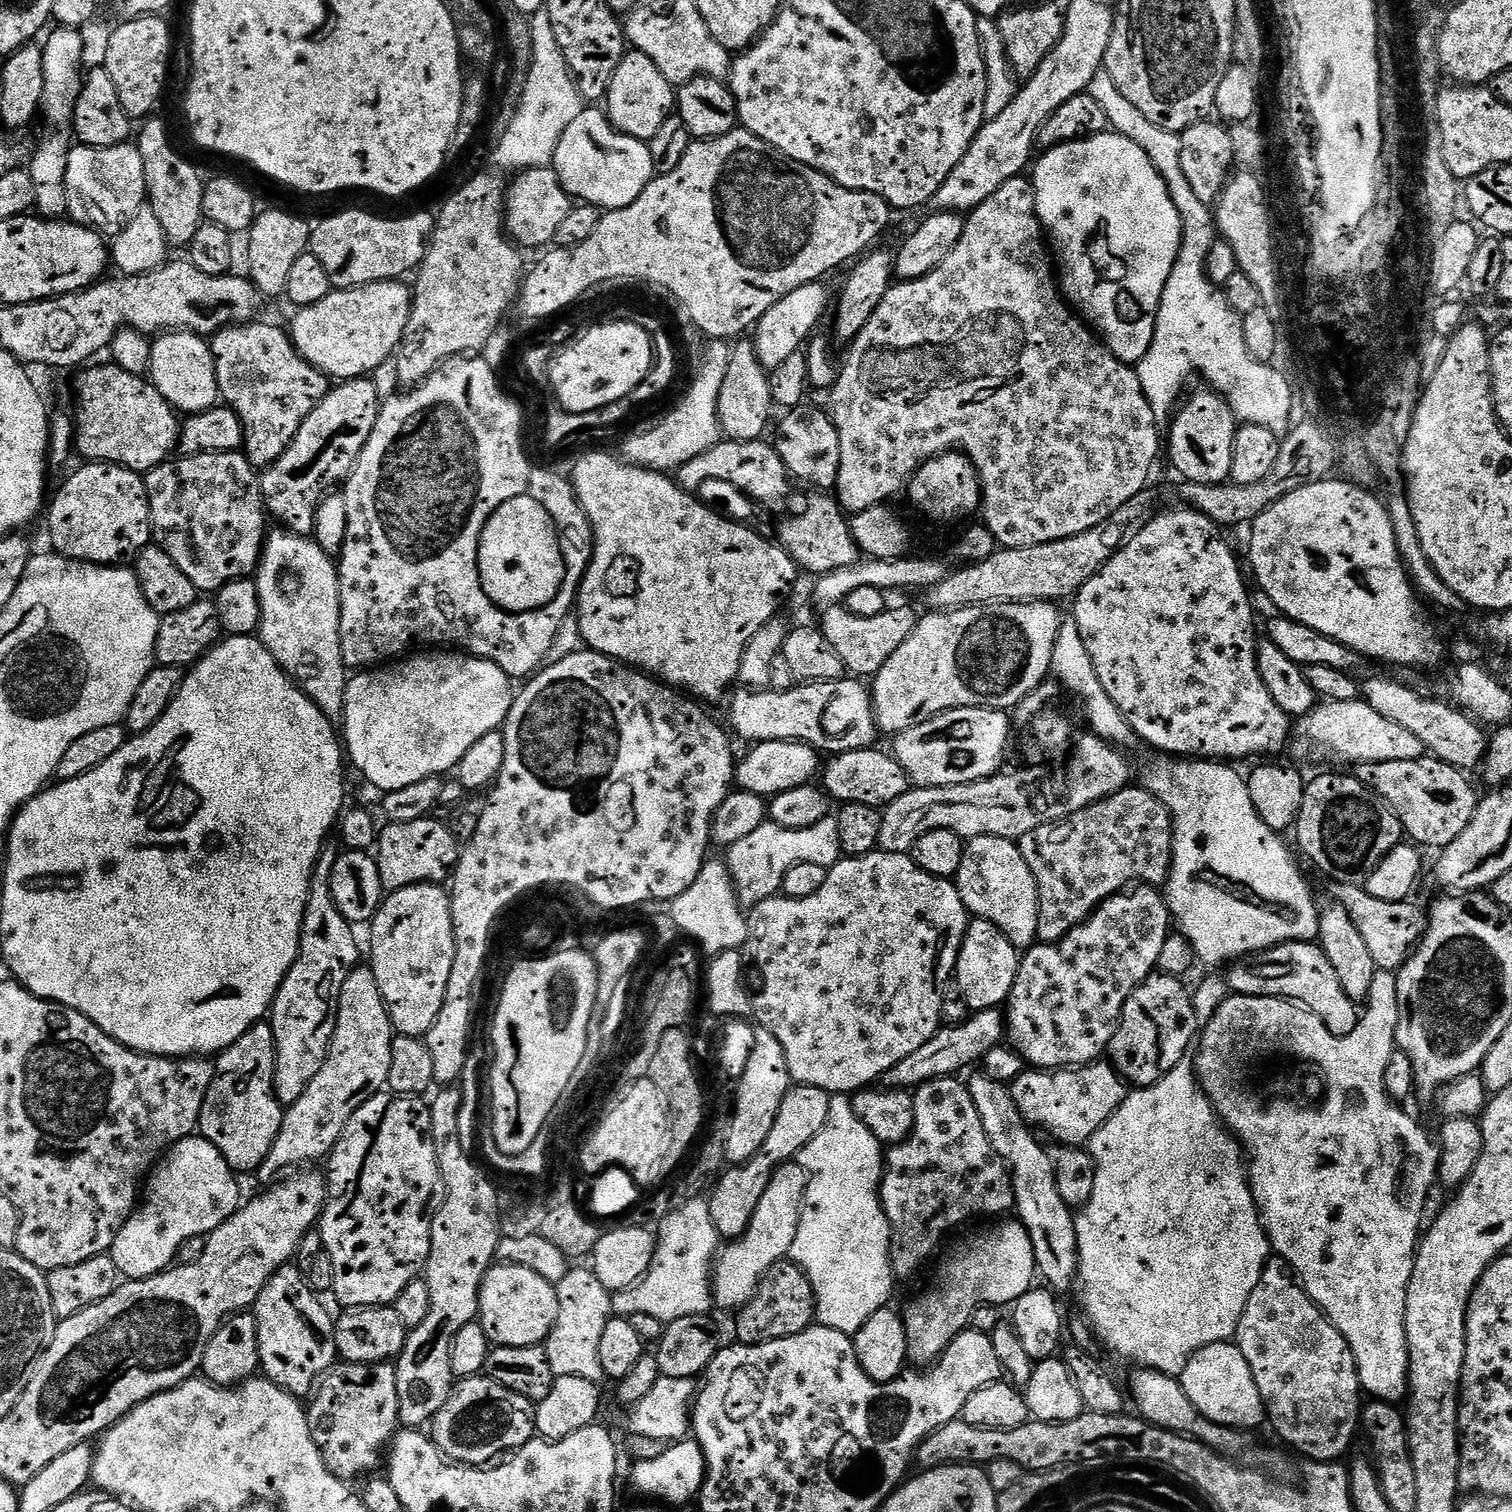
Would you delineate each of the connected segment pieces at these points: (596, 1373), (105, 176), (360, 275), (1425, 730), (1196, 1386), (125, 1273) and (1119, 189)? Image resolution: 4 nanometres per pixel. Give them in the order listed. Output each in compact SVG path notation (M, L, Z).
M569 1267L566 1278L558 1282L558 1318L546 1341L550 1368L558 1376L581 1376L600 1384L605 1379L602 1362L598 1362L598 1342L602 1342L602 1330L613 1315L613 1293L595 1276L591 1267Z
M129 142L109 148L73 147L66 162L66 202L68 216L75 223L87 224L108 238L115 238L140 210L146 206L148 187L146 186L146 166L142 166L142 154L135 143Z
M340 212L337 216L328 216L320 225L312 228L312 238L310 241L310 251L318 258L318 262L322 262L322 266L326 270L326 274L330 274L330 282L333 289L342 288L361 288L364 284L373 284L379 280L398 280L407 277L407 272L415 273L419 269L420 263L424 260L424 256L428 253L428 245L432 238L432 230L434 227L433 213L416 212L413 216L400 216L397 220L387 220L384 216L375 216L372 212Z
M1384 676L1363 681L1362 698L1367 704L1374 706L1374 710L1378 710L1382 718L1390 718L1390 722L1406 726L1406 730L1416 735L1435 759L1461 770L1479 769L1483 765L1484 758L1488 755L1489 737L1486 732L1484 736L1485 729L1459 707L1448 702L1443 704L1440 700L1427 700L1426 697L1419 696L1414 689L1407 688L1396 680L1387 680Z
M1235 1343L1211 1344L1198 1350L1178 1373L1178 1379L1186 1390L1186 1398L1194 1402L1197 1410L1225 1428L1253 1430L1265 1423L1264 1403L1258 1394L1254 1374L1250 1374L1250 1362L1242 1358L1242 1350Z
M193 1134L169 1148L147 1177L142 1203L129 1216L122 1230L118 1230L118 1238L114 1238L112 1243L110 1255L114 1266L118 1266L121 1277L128 1280L145 1280L147 1276L168 1271L173 1267L175 1260L172 1259L179 1254L183 1244L207 1238L215 1228L222 1226L222 1222L229 1220L242 1204L240 1184L236 1180L239 1180L237 1173L233 1172L226 1158L218 1154L218 1146L211 1144L205 1136Z
M1108 130L1101 136L1085 135L1081 139L1070 141L1069 144L1060 144L1056 148L1047 149L1043 155L1041 160L1039 157L1035 161L1036 173L1031 173L1030 179L1032 189L1036 192L1036 213L1047 239L1051 241L1050 248L1054 253L1055 263L1058 265L1059 287L1069 305L1095 329L1106 347L1122 363L1135 366L1139 364L1140 359L1146 354L1146 350L1150 350L1150 346L1154 342L1160 299L1164 293L1166 282L1174 270L1174 262L1178 258L1178 250L1182 242L1182 222L1178 214L1178 206L1174 206L1174 198L1170 198L1170 190L1166 186L1166 182L1162 182L1158 170L1154 170L1154 162L1150 162L1146 150L1142 150L1142 146L1134 146L1134 142L1130 142L1130 138L1120 136L1115 130Z

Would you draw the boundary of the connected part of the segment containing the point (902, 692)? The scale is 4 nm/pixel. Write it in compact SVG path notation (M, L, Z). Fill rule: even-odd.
M1031 600L1028 604L983 604L973 608L953 608L950 612L929 611L928 616L921 615L916 621L914 630L898 650L894 650L894 655L878 670L870 684L872 693L872 711L876 714L876 726L881 733L905 732L907 728L918 726L926 722L931 716L936 716L939 712L954 710L955 708L999 708L1001 710L1012 710L1012 707L1023 705L1026 697L1035 694L1041 684L1049 679L1052 672L1052 659L1054 658L1054 646L1058 642L1058 630L1062 613L1059 612L1055 603L1046 600Z

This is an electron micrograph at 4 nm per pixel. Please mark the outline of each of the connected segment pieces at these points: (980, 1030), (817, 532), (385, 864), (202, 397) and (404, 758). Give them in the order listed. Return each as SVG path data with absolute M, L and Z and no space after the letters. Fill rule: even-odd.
M988 1008L985 1012L978 1012L969 1016L968 1020L955 1027L942 1026L934 1034L934 1038L930 1038L930 1042L926 1042L926 1046L914 1050L914 1054L909 1054L907 1058L902 1058L902 1062L898 1062L898 1066L890 1066L890 1070L886 1070L886 1074L882 1077L882 1084L888 1090L915 1090L920 1085L930 1082L931 1080L943 1080L945 1078L955 1077L956 1072L960 1072L963 1068L968 1068L971 1064L979 1065L983 1061L988 1051L994 1050L1002 1044L1006 1036L1006 1016L1000 1008Z
M831 495L800 496L792 504L792 516L780 524L779 543L797 569L813 572L819 578L827 572L849 568L862 560L862 553L852 536L852 525L843 508Z
M436 818L397 824L388 822L379 829L374 855L385 893L397 892L415 884L443 885L455 872L462 846L445 821L443 824L440 820L432 819Z
M173 330L157 335L152 340L150 382L180 414L199 414L217 407L220 400L216 360L209 341L194 332Z
M428 650L355 673L344 692L342 723L348 754L357 770L383 793L412 786L427 776L451 773L482 734L497 731L508 719L514 699L512 684L494 662L456 650Z

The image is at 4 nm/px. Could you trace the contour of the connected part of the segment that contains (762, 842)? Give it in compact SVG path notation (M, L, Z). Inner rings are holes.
M829 814L818 826L806 830L786 830L782 826L766 822L754 830L742 842L734 842L727 849L726 863L732 876L736 896L745 909L751 910L763 900L773 899L784 887L784 873L795 864L814 862L814 866L833 868L842 858L838 842L838 822Z

